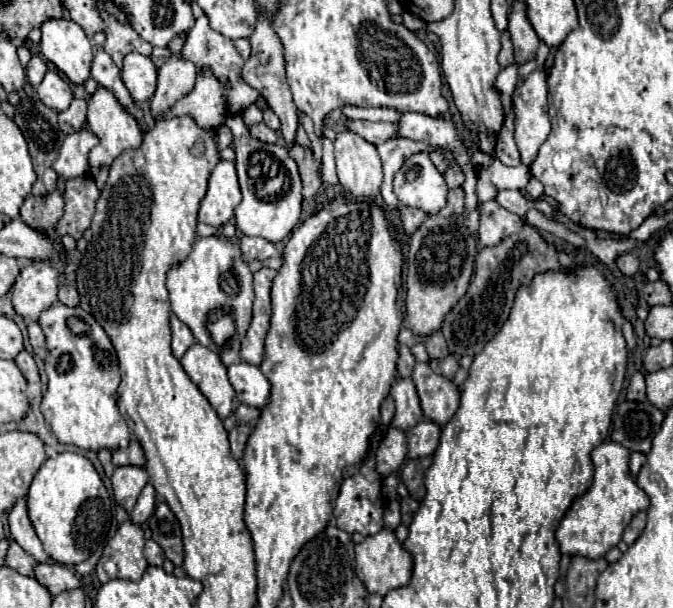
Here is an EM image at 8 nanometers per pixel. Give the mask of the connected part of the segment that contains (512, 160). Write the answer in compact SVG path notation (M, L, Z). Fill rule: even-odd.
M510 110L505 117L503 128L499 133L499 140L495 146L495 156L507 166L517 166L521 164L520 153L518 151L515 139L515 116L513 111Z

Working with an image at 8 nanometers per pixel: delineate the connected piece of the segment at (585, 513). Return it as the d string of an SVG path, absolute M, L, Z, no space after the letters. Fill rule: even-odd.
M603 442L591 452L593 462L593 482L589 490L577 496L563 516L555 538L563 554L569 556L585 556L585 558L601 558L613 546L619 544L625 526L631 522L635 512L647 510L649 496L635 484L629 472L629 452L621 444Z

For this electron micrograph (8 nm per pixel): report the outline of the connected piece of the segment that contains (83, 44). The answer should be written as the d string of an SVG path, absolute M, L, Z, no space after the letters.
M49 20L41 26L41 54L53 62L75 86L83 86L91 76L93 44L83 28L73 20Z

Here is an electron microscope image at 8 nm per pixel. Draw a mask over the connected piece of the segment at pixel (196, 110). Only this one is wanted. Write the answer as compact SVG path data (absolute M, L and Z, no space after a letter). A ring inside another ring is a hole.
M209 68L196 76L194 89L167 116L191 116L199 128L211 132L225 122L225 102L221 82Z

